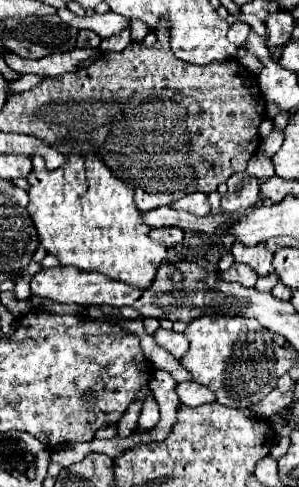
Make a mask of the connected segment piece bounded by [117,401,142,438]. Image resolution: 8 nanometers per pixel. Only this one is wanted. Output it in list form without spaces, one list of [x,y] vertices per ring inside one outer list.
[[[133,401],[129,405],[121,420],[118,422],[118,436],[125,438],[131,435],[137,426],[137,421],[141,413],[142,403]]]

